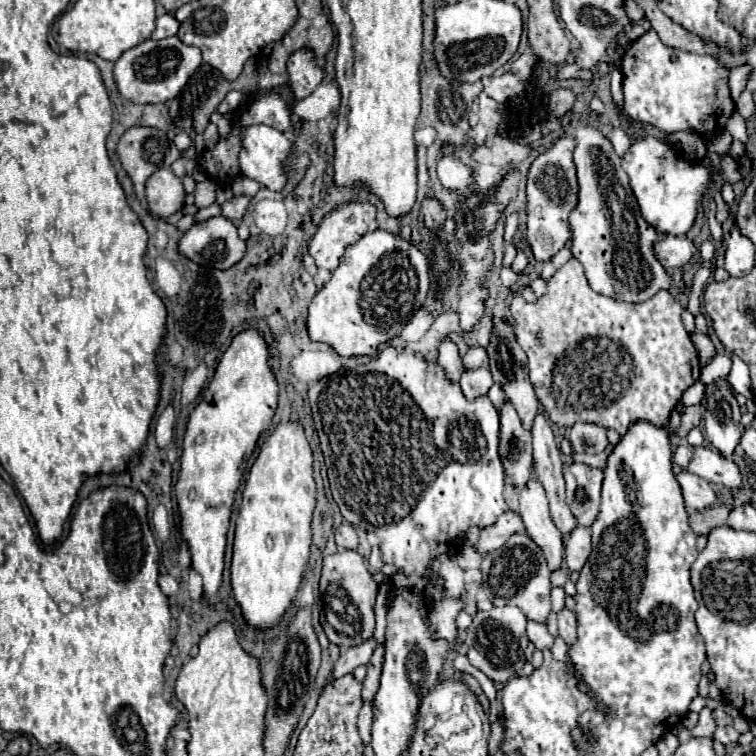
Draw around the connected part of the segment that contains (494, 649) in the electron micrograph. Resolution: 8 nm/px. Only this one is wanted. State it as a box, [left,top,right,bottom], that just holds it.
[466,606,528,682]

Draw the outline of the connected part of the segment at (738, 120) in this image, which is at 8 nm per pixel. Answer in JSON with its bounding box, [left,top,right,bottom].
[726,112,748,142]

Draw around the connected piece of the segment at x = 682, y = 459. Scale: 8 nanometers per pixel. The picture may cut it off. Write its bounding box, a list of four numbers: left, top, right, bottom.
[672,444,692,468]

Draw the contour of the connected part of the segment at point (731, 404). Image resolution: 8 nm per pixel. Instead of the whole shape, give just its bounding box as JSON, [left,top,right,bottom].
[704,384,744,458]

